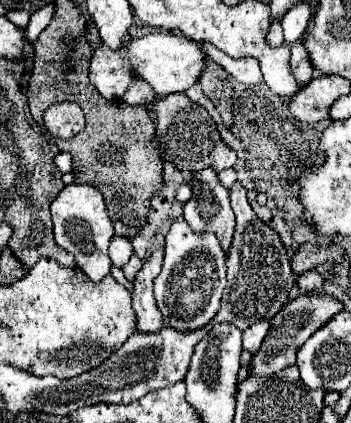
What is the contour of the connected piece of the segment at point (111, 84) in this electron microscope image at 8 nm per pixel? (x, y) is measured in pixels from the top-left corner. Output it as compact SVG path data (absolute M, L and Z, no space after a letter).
M154 32L142 38L134 38L120 52L112 52L106 44L102 44L98 50L94 50L89 68L89 79L104 98L114 100L114 98L124 96L132 80L132 72L134 72L134 74L144 76L154 88L154 92L158 94L158 98L162 98L172 92L186 92L190 86L194 86L204 66L206 66L206 54L200 44L180 34Z

